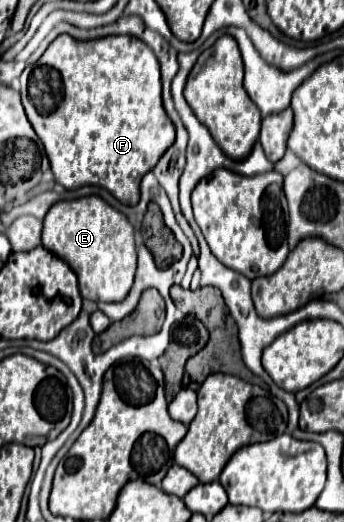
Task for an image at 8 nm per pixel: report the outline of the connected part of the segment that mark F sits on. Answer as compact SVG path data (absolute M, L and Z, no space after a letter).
M59 35L41 59L23 71L21 95L29 123L39 135L51 161L55 181L65 189L99 185L123 205L137 205L141 177L157 165L161 155L175 141L175 127L161 103L159 61L155 53L133 35L115 35L91 41Z

